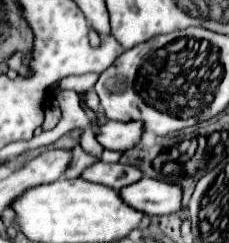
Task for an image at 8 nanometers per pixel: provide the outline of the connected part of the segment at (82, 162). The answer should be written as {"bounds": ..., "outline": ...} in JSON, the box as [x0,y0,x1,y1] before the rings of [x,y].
{"bounds":[68,150,96,178],"outline":[[[72,150],[74,158],[72,158],[72,168],[68,168],[68,178],[78,178],[78,174],[88,166],[88,164],[94,164],[96,158],[88,156],[86,152],[82,150]]]}

